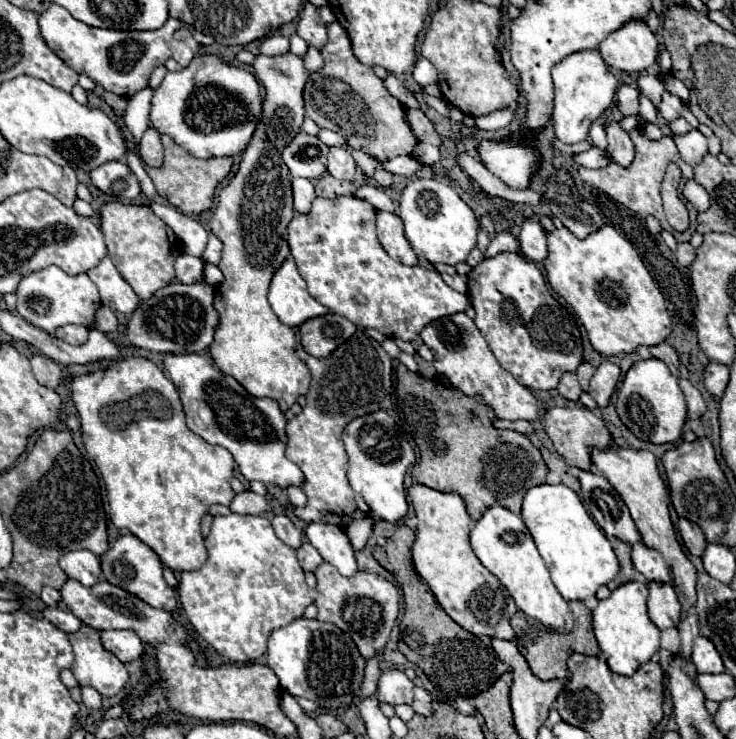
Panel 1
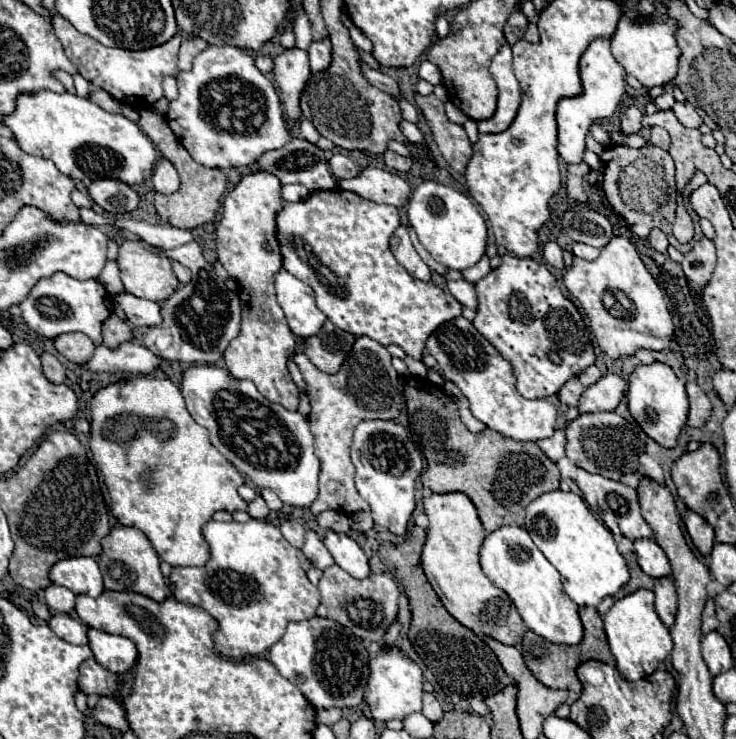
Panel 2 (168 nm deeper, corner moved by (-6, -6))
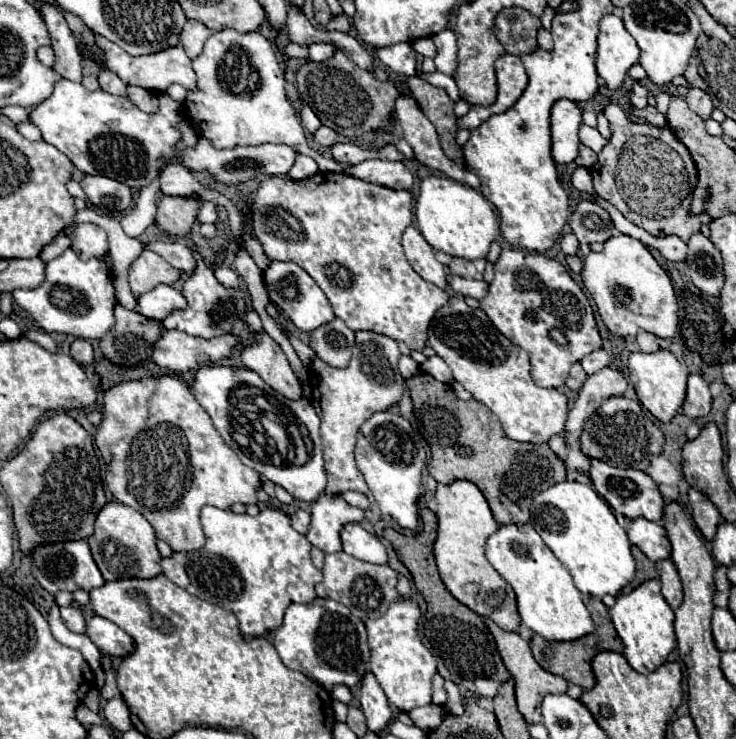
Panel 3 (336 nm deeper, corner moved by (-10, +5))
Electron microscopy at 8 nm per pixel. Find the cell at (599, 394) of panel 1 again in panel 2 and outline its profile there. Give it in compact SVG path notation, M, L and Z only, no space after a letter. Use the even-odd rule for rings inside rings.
M608 373L598 383L590 385L580 399L580 413L596 413L596 411L614 411L624 397L626 381L620 375Z

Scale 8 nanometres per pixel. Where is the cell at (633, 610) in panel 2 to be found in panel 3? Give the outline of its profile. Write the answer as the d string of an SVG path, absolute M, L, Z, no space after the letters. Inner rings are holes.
M648 580L630 594L618 596L616 604L610 608L610 618L618 636L624 642L626 660L640 674L654 672L658 666L666 662L668 654L676 648L674 612L660 592L660 580Z

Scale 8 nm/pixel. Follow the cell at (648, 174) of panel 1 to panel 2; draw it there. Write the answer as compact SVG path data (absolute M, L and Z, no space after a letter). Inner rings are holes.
M650 143L646 147L642 147L642 149L614 145L614 149L606 149L600 155L600 161L602 161L604 189L606 189L604 197L612 205L612 209L626 219L626 223L630 225L630 229L638 237L646 239L648 233L650 233L650 229L658 227L658 229L662 229L668 235L670 245L674 245L680 253L688 253L704 237L702 231L700 231L700 227L698 227L698 215L692 209L689 202L690 193L707 183L707 177L704 173L697 171L682 191L684 205L694 224L694 239L690 243L682 245L672 235L672 223L674 223L674 213L676 213L676 195L674 195L676 193L676 183L674 183L674 159L670 157L670 153L664 151L664 149L660 149L660 147L656 147L656 145L650 145ZM660 179L666 181L664 195L658 193L658 187L662 183Z

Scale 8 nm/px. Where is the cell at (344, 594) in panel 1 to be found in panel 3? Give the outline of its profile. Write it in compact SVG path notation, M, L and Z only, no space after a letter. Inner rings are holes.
M336 552L336 554L326 554L324 558L324 588L328 598L338 600L340 604L344 604L346 608L350 608L350 612L354 612L354 616L358 616L360 620L368 620L370 616L378 618L382 616L382 612L386 612L390 600L398 598L398 590L396 590L396 572L384 564L370 564L358 558L348 556L346 552Z

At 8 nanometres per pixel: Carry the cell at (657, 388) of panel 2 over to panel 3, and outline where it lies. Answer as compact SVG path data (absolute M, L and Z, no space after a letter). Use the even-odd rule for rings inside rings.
M658 350L658 352L636 352L630 354L628 358L628 374L630 382L638 394L638 400L662 422L670 422L676 412L680 410L684 398L686 398L686 378L688 378L688 368L678 362L678 358L668 352L668 350Z

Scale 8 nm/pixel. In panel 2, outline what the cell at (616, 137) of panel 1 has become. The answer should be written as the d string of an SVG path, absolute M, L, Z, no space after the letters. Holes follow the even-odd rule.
M628 107L626 113L622 115L622 121L620 121L620 125L622 125L620 133L622 135L636 135L642 129L640 121L642 121L642 111L638 107Z

